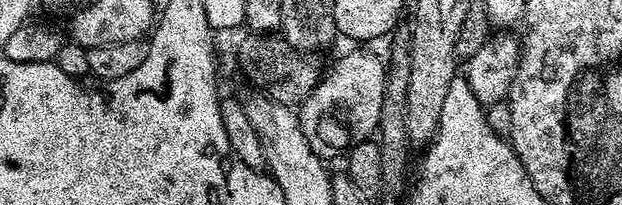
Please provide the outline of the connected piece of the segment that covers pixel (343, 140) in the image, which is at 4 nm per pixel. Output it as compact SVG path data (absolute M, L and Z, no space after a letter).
M355 48L351 50L331 71L324 73L320 77L319 83L302 99L303 107L298 107L299 123L301 132L305 132L305 140L309 140L309 148L317 157L330 160L340 154L346 155L357 144L361 144L364 135L371 136L378 131L379 117L381 116L381 104L385 96L387 87L387 66L375 54L370 54L370 49Z

